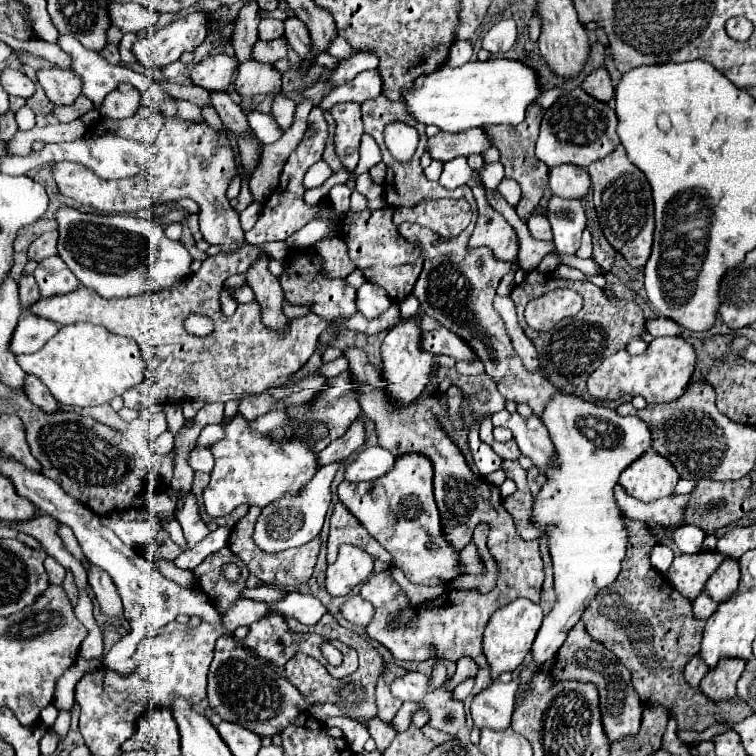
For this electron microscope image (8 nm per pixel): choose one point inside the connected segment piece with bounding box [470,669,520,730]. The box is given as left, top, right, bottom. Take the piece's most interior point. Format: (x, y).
(493, 708)

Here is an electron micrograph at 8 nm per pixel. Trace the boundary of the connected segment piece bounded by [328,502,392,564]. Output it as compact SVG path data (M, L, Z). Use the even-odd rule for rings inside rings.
M338 502L334 506L332 512L332 520L330 520L330 536L328 536L328 564L332 564L336 560L338 548L342 544L352 544L358 548L364 548L368 554L372 554L378 560L384 560L388 564L392 564L392 558L388 556L388 552L378 544L376 538L372 538L368 534L368 530L358 522L356 516L350 514L350 510Z

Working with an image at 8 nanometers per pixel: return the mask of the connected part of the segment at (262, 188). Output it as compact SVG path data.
M304 98L296 108L294 124L284 132L284 136L276 144L264 146L260 166L254 170L250 178L250 190L256 202L262 204L264 200L268 200L268 196L272 194L272 188L276 188L284 162L288 160L288 156L296 150L298 142L302 140L310 110L312 110L312 100Z

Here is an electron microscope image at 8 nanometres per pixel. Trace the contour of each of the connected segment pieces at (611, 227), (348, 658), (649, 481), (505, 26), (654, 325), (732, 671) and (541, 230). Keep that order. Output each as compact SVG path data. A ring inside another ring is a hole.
M622 146L608 154L604 160L590 164L588 174L592 178L594 206L604 236L628 260L630 266L644 268L650 258L654 232L654 204L646 176L628 160Z
M338 642L338 644L334 644L340 652L342 652L342 664L340 666L332 666L332 664L328 664L326 668L328 668L328 672L332 674L332 676L336 676L336 678L344 678L344 676L348 676L348 674L352 674L356 668L358 668L358 656L356 656L356 652L352 650L352 648L348 648L346 644L342 644L342 642Z
M646 452L640 460L632 462L622 474L620 484L624 490L642 502L652 502L670 496L676 490L680 476L674 466L658 452Z
M500 20L496 22L488 34L482 38L482 48L490 54L508 52L516 42L516 22L514 20Z
M654 318L646 322L646 328L652 336L684 336L686 330L668 318Z
M722 658L716 668L710 668L704 680L700 682L700 688L710 696L712 700L726 700L736 694L736 682L744 670L744 660L740 658Z
M530 216L528 218L528 228L532 232L532 236L538 240L552 242L552 228L546 216Z

